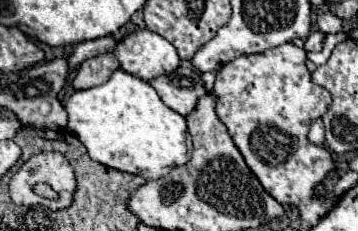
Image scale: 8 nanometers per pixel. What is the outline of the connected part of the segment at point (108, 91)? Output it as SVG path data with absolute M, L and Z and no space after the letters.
M115 70L101 86L75 92L65 108L69 114L67 130L83 142L91 160L103 166L159 180L191 159L193 145L186 119L165 106L149 82L123 70Z

